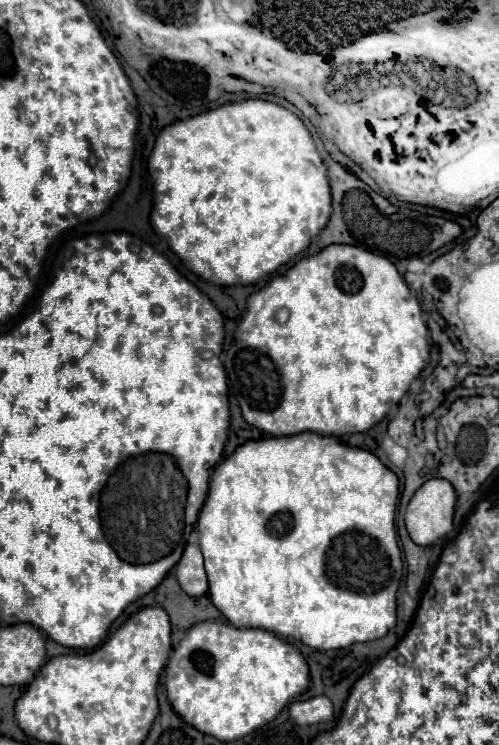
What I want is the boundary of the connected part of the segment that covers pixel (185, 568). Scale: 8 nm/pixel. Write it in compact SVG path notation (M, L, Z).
M187 544L179 564L175 566L177 580L189 596L203 596L207 592L207 576L203 570L203 554L199 546Z

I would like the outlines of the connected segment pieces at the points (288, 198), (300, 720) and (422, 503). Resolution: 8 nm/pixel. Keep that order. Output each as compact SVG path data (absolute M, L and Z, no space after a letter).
M243 100L243 102L227 102L215 110L201 112L197 116L191 116L187 120L177 120L169 126L165 126L157 140L155 148L149 156L149 174L155 182L155 206L151 212L151 224L153 228L165 236L177 256L203 280L209 280L219 286L235 286L235 284L255 284L263 276L275 272L281 264L289 262L293 256L309 248L311 240L325 228L329 216L331 216L331 188L327 182L327 166L323 164L315 142L311 138L311 132L303 124L301 118L297 118L291 110L267 102L267 100Z
M315 696L309 700L297 700L289 706L291 720L295 724L307 726L307 724L317 724L333 718L333 704L327 696Z
M431 478L427 480L411 498L407 512L405 512L405 526L415 544L427 546L437 542L441 536L451 532L453 528L453 512L455 512L457 494L451 482L443 482L443 478Z

